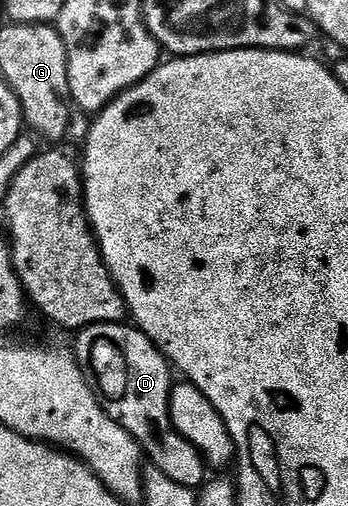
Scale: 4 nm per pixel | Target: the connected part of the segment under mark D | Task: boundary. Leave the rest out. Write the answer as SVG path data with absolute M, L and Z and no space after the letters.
M132 323L91 325L79 330L75 337L76 361L106 415L140 444L141 453L162 475L181 487L203 489L210 477L210 466L198 447L177 431L170 415L174 369L168 358Z

